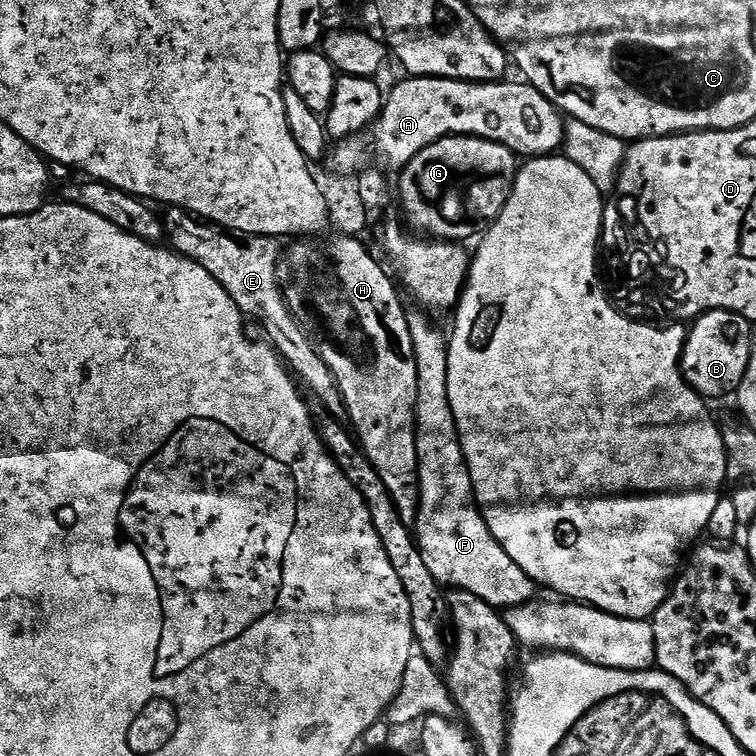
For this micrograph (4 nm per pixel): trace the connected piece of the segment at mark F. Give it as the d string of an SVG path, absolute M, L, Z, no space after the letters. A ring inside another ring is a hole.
M420 310L408 314L410 340L414 342L414 358L418 362L416 449L420 459L420 509L414 525L416 545L420 547L422 562L426 562L430 574L442 586L466 590L497 610L529 604L537 599L538 585L502 550L476 504L470 470L462 454L454 410L450 406L448 336L440 333L431 319L431 315Z

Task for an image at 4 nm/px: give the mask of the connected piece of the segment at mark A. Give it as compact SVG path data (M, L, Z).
M408 76L393 86L387 93L384 108L376 123L367 134L349 136L347 140L339 141L331 149L330 160L344 176L349 178L365 171L372 160L372 148L380 160L393 164L396 170L402 170L419 152L426 150L434 142L447 136L477 136L490 142L498 142L506 146L520 158L535 158L551 156L559 153L564 147L565 117L552 100L542 94L530 83L508 84L509 82L489 82L477 84L471 80L447 80L437 76Z

